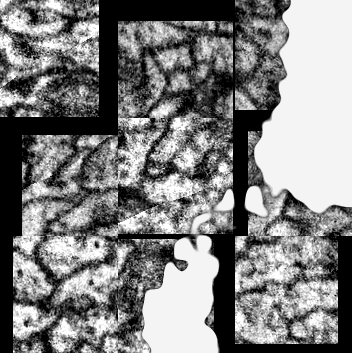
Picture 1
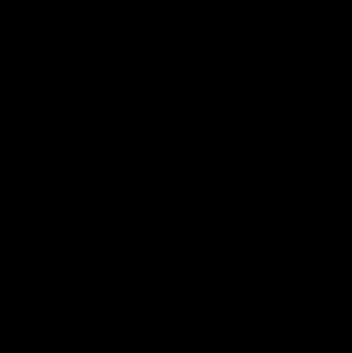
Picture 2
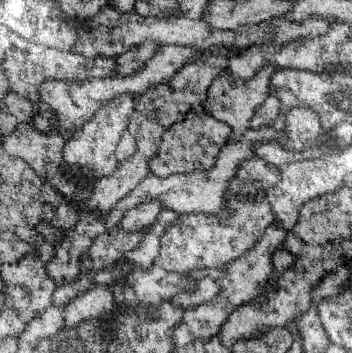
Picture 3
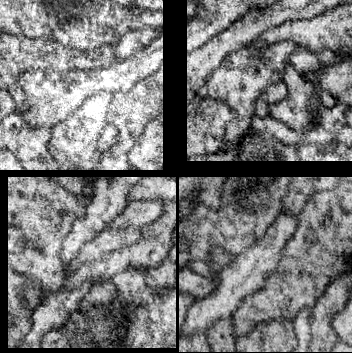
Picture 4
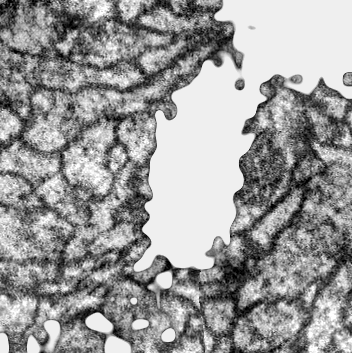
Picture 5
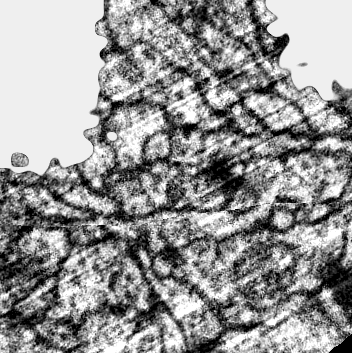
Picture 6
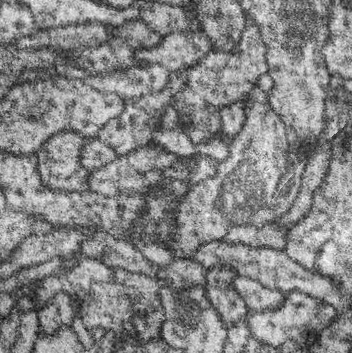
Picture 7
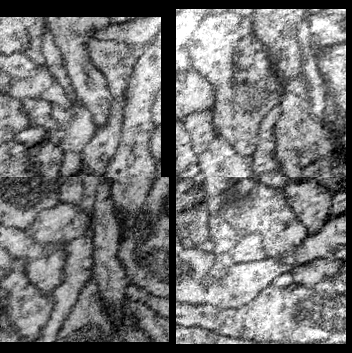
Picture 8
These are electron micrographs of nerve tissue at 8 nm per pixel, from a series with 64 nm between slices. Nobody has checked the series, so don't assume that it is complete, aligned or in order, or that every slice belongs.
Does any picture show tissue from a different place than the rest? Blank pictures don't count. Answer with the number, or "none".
none

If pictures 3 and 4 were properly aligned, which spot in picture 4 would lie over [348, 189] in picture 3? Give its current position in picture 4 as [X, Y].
[351, 188]

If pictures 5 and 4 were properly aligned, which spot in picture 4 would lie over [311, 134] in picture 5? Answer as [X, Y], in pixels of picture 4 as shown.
[322, 132]

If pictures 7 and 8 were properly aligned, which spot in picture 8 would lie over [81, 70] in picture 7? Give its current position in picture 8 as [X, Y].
[281, 115]

